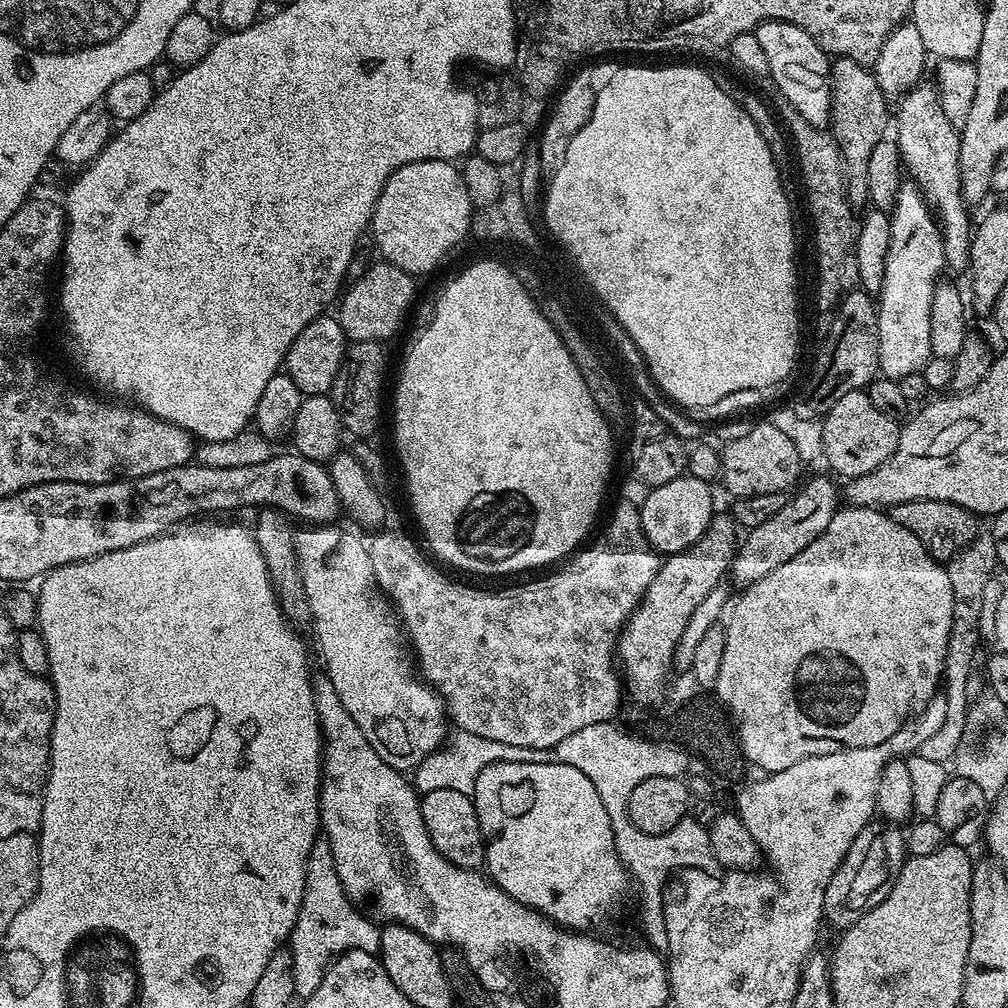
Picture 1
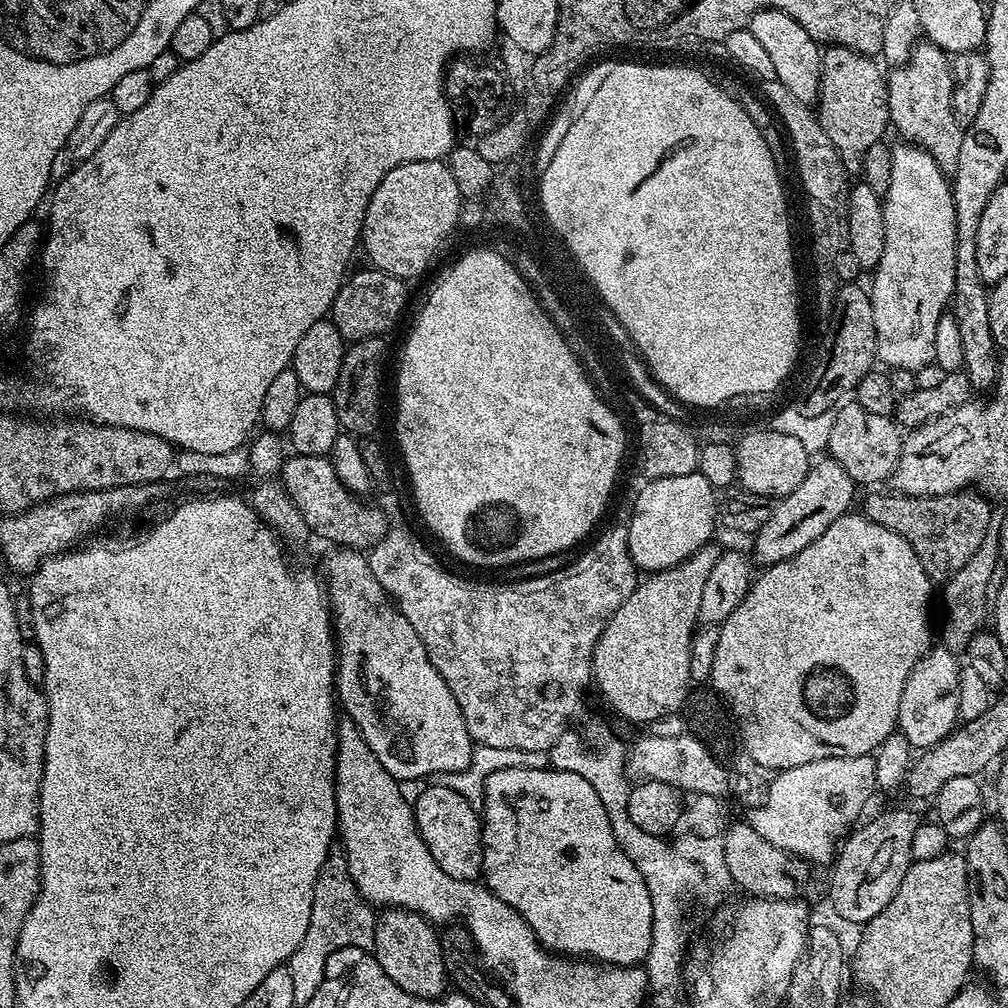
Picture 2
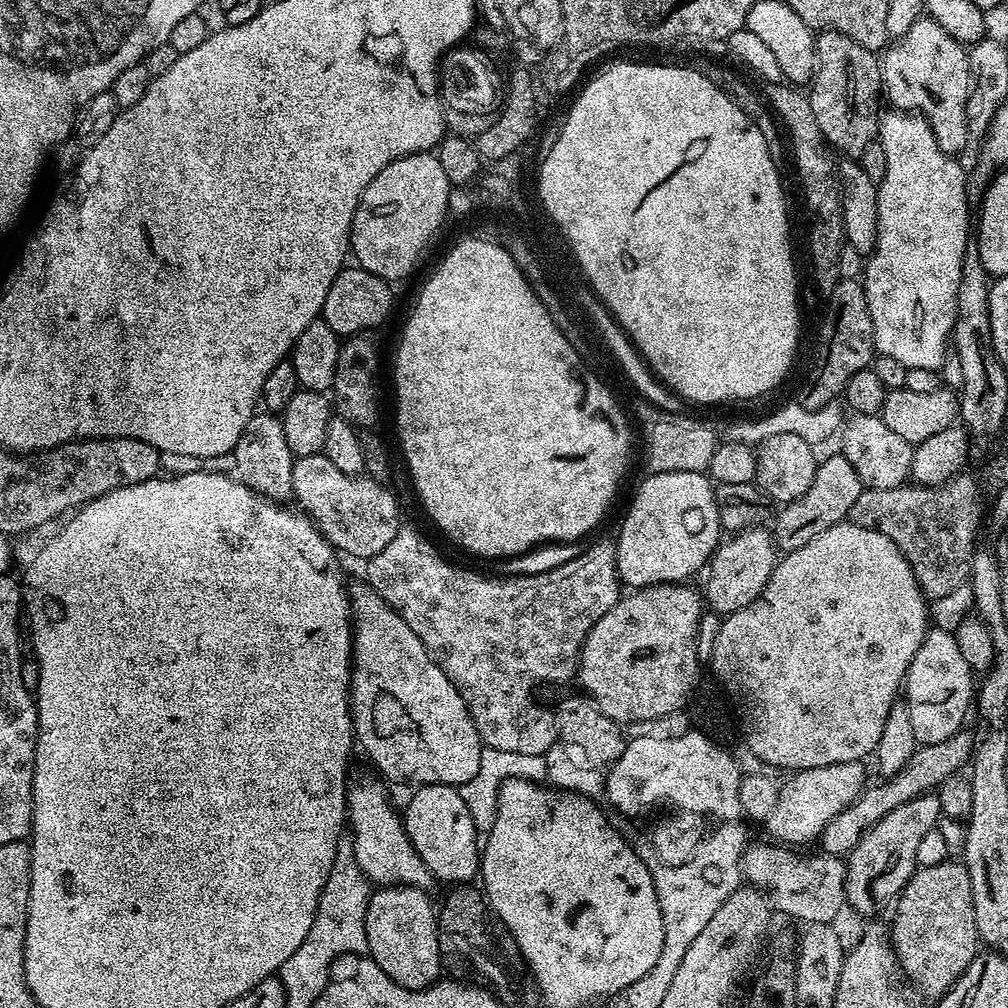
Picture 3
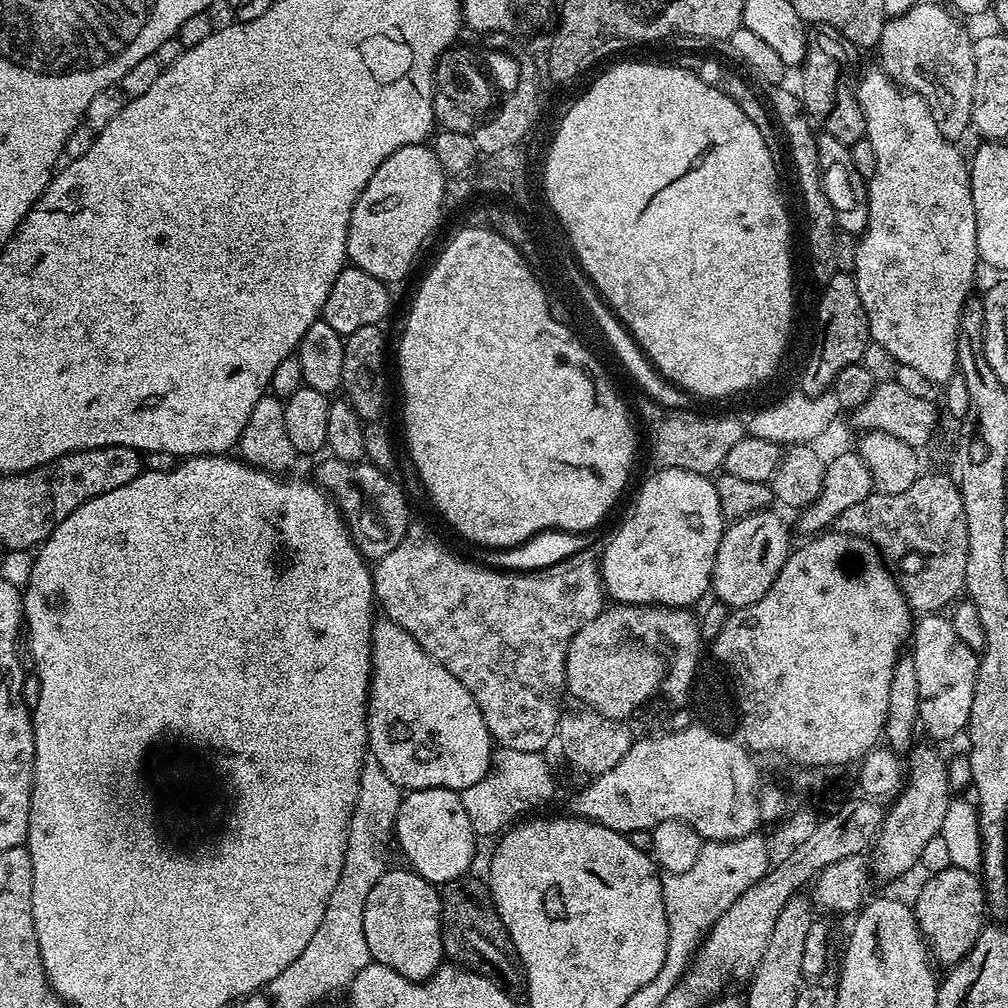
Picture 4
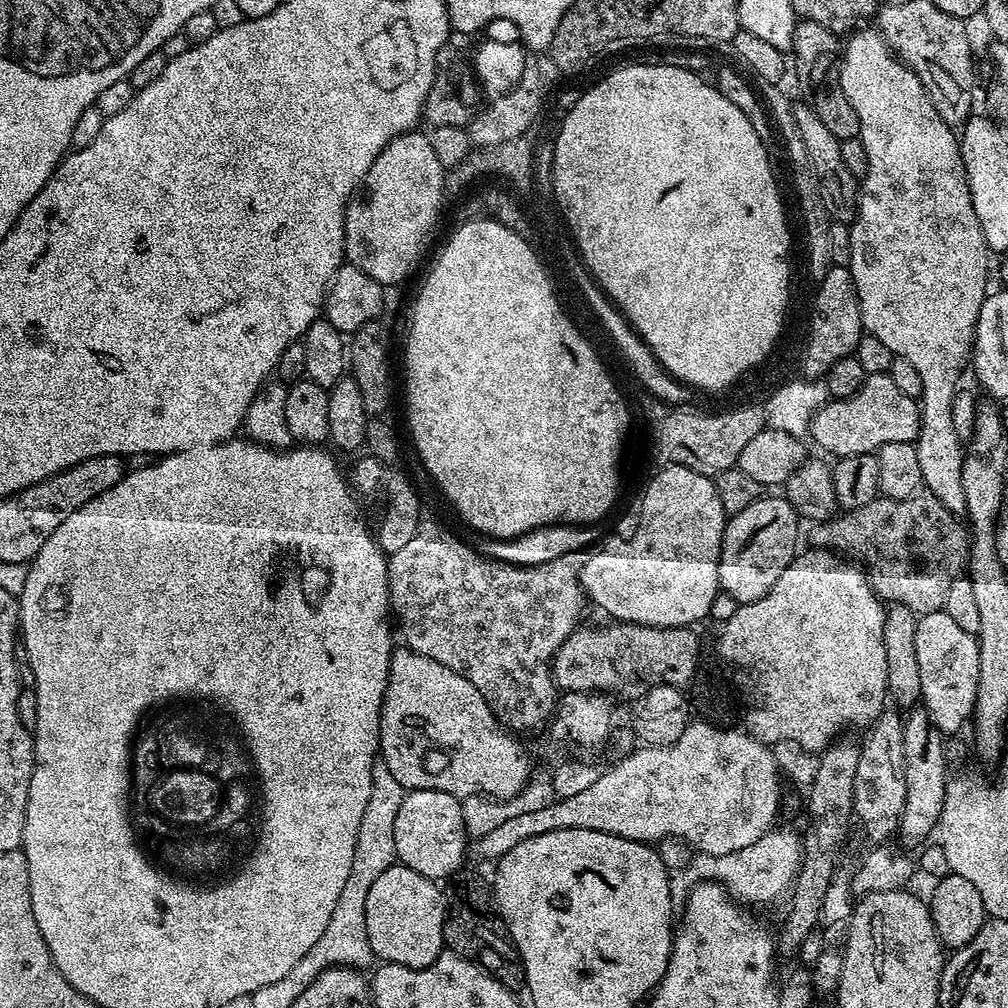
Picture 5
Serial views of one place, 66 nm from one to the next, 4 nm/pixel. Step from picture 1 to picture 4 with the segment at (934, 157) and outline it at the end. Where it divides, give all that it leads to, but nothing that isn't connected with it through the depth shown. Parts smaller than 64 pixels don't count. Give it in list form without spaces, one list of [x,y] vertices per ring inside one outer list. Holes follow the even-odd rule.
[[[917,2],[902,15],[885,19],[878,45],[879,67],[900,87],[917,92],[926,106],[930,106],[930,114],[934,114],[938,130],[942,130],[947,140],[956,142],[964,131],[972,128],[977,72],[973,37],[968,37],[967,30],[959,24],[961,21],[945,8],[940,4]]]

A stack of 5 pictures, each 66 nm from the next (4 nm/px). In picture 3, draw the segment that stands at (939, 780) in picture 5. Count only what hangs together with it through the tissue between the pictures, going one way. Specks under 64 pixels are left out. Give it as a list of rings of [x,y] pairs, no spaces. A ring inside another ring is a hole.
[[[935,794],[916,796],[890,810],[846,857],[844,899],[847,907],[853,908],[860,916],[872,916],[887,900],[888,903],[895,901],[917,869],[915,854],[918,842],[927,831],[935,829],[941,819],[940,803]]]

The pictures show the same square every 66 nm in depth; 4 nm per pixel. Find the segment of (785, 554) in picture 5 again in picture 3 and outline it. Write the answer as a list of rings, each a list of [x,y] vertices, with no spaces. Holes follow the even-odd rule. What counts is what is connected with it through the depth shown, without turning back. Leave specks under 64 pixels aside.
[[[752,528],[725,539],[713,553],[706,568],[708,576],[702,594],[709,611],[725,616],[748,606],[765,588],[777,559],[775,541],[767,529]]]

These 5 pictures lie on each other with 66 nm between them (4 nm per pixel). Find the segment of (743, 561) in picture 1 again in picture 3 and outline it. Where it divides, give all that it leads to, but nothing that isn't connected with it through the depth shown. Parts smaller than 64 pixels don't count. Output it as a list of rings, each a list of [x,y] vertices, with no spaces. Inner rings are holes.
[[[833,454],[819,461],[816,465],[814,482],[810,482],[810,488],[802,498],[783,505],[775,513],[774,523],[770,532],[774,537],[775,547],[781,553],[798,550],[798,546],[806,546],[810,538],[818,538],[822,530],[830,530],[830,526],[839,524],[849,519],[848,512],[857,501],[861,491],[865,489],[864,483],[858,478],[854,466],[846,462],[846,458],[839,454]]]

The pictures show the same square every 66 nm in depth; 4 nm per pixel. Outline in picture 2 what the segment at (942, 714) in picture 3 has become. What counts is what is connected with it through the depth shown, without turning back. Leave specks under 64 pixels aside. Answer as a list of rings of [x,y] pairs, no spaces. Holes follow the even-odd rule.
[[[933,646],[928,649],[927,654],[914,666],[910,678],[904,687],[902,702],[900,703],[900,718],[898,730],[908,739],[908,747],[912,750],[923,750],[932,748],[951,735],[957,727],[960,716],[960,664],[957,655],[943,646]]]

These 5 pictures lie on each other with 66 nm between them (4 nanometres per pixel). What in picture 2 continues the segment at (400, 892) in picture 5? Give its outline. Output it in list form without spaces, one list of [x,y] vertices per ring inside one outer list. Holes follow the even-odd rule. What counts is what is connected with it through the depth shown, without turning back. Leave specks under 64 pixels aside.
[[[395,906],[389,909],[377,915],[375,924],[375,945],[370,951],[376,957],[378,966],[382,966],[382,970],[386,970],[389,978],[393,982],[398,982],[398,986],[402,986],[406,994],[414,994],[427,1000],[435,1000],[436,997],[445,995],[449,979],[442,958],[439,933],[417,912]]]

